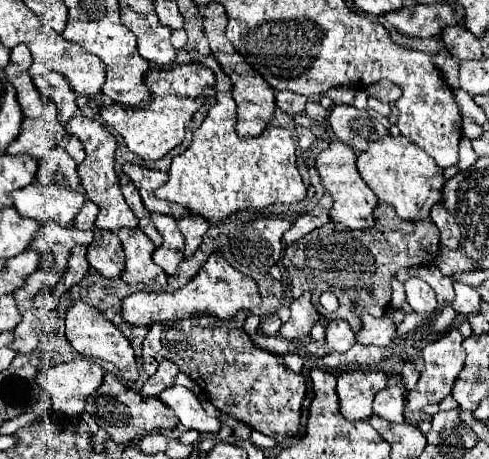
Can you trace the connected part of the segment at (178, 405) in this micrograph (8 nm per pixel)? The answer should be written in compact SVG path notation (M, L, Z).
M170 386L158 394L158 400L170 406L178 422L186 430L198 430L202 434L216 434L220 430L218 418L210 418L200 406L196 394L184 386Z

